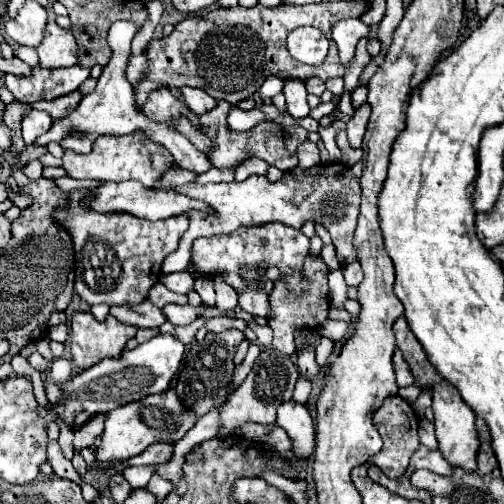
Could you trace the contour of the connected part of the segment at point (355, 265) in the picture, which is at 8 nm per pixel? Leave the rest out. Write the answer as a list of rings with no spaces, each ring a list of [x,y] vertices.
[[[358,260],[348,264],[348,266],[344,266],[344,278],[346,278],[348,286],[358,286],[362,282],[362,268],[360,268]]]

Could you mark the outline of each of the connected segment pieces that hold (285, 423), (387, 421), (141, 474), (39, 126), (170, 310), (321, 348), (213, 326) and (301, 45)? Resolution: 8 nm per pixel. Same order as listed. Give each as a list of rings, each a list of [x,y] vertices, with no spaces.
[[[288,400],[278,408],[278,426],[282,426],[294,440],[294,454],[308,458],[314,450],[314,420],[306,404]]]
[[[390,396],[388,400],[384,400],[382,408],[378,408],[374,413],[374,425],[378,428],[382,440],[384,440],[384,446],[376,456],[372,456],[370,464],[376,464],[378,468],[382,468],[382,472],[388,478],[400,478],[408,468],[412,452],[420,446],[419,436],[416,433],[416,428],[418,428],[416,426],[416,414],[404,398]]]
[[[128,466],[124,470],[124,476],[132,488],[142,488],[148,484],[148,480],[156,472],[156,468],[158,466]]]
[[[30,110],[22,120],[22,138],[26,144],[32,144],[40,134],[44,134],[52,126],[52,116],[44,110]]]
[[[168,304],[162,308],[164,316],[168,322],[172,322],[174,326],[188,326],[190,322],[194,322],[198,316],[202,316],[206,306],[202,308],[192,308],[192,306],[178,306],[178,304]]]
[[[322,338],[322,340],[318,342],[318,348],[316,348],[316,362],[318,362],[320,368],[326,366],[328,358],[330,358],[330,354],[332,354],[332,346],[334,346],[334,342],[332,342],[330,338]]]
[[[220,316],[220,318],[210,318],[210,320],[206,322],[206,328],[208,328],[210,332],[222,332],[222,330],[228,330],[228,328],[246,330],[246,322],[244,322],[244,320],[238,320],[238,318]]]
[[[296,28],[288,34],[288,52],[294,56],[294,60],[316,66],[326,58],[328,40],[318,28]]]

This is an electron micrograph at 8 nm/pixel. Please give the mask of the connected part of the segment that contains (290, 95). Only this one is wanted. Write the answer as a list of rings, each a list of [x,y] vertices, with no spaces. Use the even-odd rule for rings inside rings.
[[[286,80],[284,82],[284,96],[286,96],[286,110],[288,114],[292,114],[294,118],[304,118],[308,116],[310,108],[306,104],[306,88],[304,82],[300,80]]]

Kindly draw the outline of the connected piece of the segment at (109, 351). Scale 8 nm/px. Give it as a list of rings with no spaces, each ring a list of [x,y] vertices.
[[[76,312],[70,318],[68,336],[72,364],[78,370],[86,370],[104,358],[120,356],[126,342],[134,334],[134,326],[126,326],[114,316],[108,316],[104,322],[98,322],[90,312]]]

